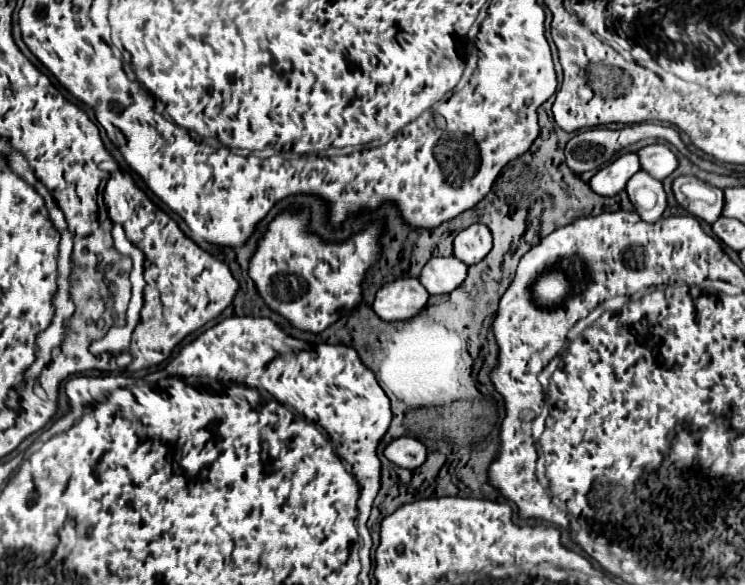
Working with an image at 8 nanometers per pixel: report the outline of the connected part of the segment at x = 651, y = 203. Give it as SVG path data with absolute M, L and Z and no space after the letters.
M639 171L631 181L627 181L627 195L635 211L645 223L655 223L667 207L667 195L661 181L653 179L649 173Z

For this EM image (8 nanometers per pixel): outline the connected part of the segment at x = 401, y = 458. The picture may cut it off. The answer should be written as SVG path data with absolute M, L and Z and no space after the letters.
M403 435L403 437L397 437L393 439L385 449L383 449L383 455L399 465L399 467L405 467L405 469L417 469L423 465L425 461L425 445L415 439L415 437L409 437L409 435Z

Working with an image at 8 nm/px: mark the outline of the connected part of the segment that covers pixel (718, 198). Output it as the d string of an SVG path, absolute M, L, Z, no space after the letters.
M693 175L675 177L671 189L673 189L677 203L693 217L697 217L709 225L721 217L721 209L723 209L723 191L721 189L707 185L705 181L697 179Z

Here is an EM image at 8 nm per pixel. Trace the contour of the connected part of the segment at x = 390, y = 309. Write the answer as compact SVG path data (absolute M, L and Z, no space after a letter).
M399 279L383 285L373 301L373 311L383 321L405 321L417 315L429 299L427 289L419 279Z

